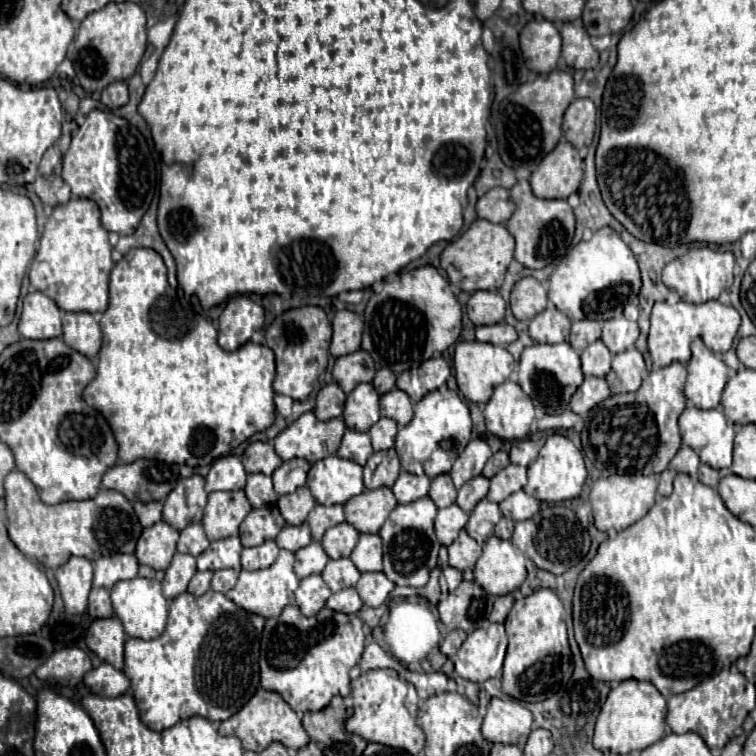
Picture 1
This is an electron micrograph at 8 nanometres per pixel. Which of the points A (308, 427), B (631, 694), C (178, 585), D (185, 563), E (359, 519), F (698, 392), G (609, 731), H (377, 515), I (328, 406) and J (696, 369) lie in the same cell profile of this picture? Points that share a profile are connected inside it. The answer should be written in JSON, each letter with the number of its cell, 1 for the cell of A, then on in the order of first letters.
{"A":1,"B":2,"C":3,"D":3,"E":4,"F":5,"G":2,"H":4,"I":6,"J":5}

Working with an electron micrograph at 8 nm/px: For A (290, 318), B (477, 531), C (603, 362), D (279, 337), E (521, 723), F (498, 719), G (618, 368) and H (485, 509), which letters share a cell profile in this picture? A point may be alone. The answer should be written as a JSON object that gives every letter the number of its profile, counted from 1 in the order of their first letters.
{"A":1,"B":2,"C":3,"D":1,"E":4,"F":4,"G":5,"H":2}

